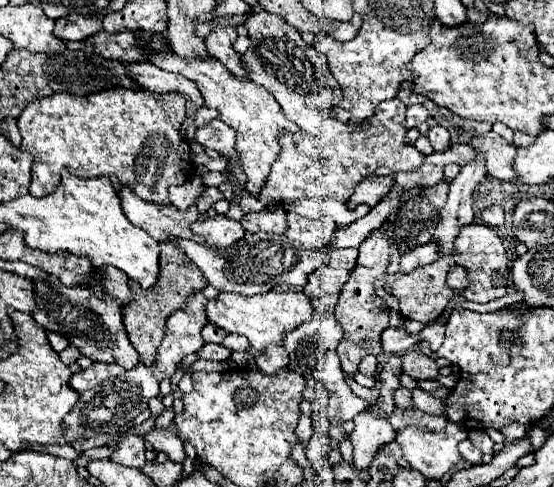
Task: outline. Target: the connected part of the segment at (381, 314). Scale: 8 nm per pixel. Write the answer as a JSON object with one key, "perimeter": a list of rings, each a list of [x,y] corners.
{"perimeter":[[[392,224],[388,228],[388,236],[380,234],[380,230],[374,230],[362,244],[360,244],[360,256],[356,260],[356,268],[350,272],[350,280],[344,284],[340,292],[340,300],[336,306],[336,318],[340,318],[340,324],[344,326],[344,338],[338,346],[338,356],[342,362],[342,370],[350,376],[358,370],[360,360],[366,354],[378,356],[380,350],[380,334],[388,328],[388,312],[390,308],[382,298],[374,294],[374,280],[382,276],[388,268],[388,258],[394,248],[392,242]]]}

